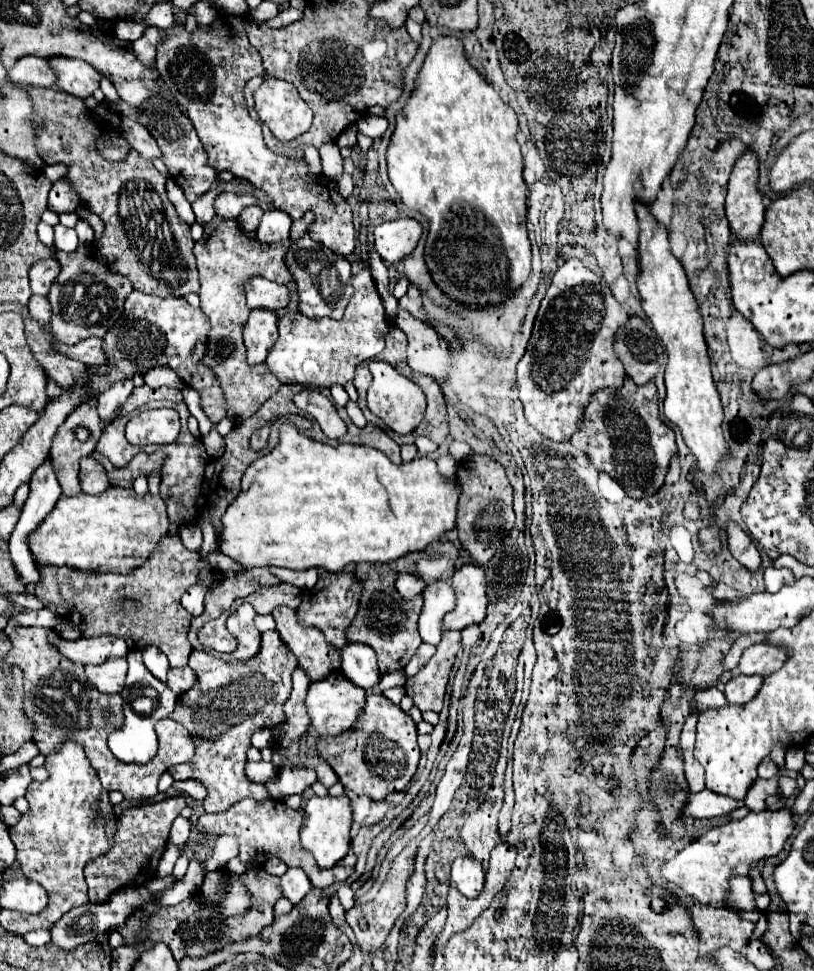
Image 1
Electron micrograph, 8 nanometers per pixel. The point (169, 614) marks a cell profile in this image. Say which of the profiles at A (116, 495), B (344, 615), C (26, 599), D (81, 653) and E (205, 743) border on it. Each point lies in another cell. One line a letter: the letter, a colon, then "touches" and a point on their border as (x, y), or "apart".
A: touches (104, 572)
B: apart
C: touches (38, 598)
D: touches (109, 634)
E: touches (189, 657)

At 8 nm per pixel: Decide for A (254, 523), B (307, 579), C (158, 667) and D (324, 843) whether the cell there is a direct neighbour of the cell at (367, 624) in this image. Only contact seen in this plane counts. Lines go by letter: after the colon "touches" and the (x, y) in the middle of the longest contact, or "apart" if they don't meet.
A: touches (372, 562)
B: apart
C: apart
D: apart

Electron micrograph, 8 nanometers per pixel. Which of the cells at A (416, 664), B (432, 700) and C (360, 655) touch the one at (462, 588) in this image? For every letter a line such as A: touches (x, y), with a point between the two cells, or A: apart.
A: apart
B: touches (453, 629)
C: apart

